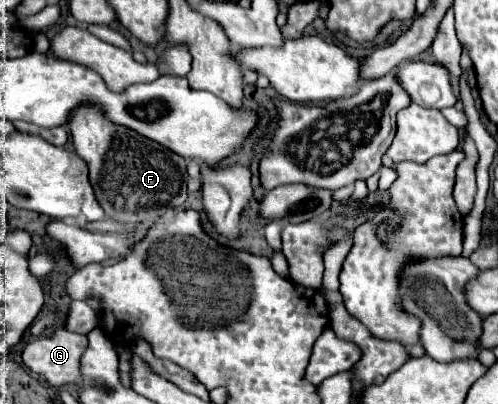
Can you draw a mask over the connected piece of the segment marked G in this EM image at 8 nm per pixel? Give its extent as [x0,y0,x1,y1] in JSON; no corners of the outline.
[23,328,87,388]

